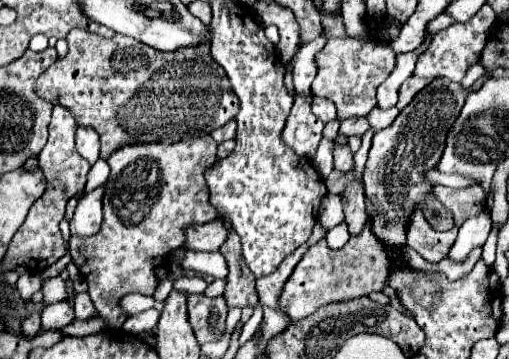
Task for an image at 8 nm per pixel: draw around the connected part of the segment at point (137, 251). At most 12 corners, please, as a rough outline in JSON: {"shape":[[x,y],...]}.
{"shape":[[211,135],[109,157],[103,223],[69,239],[109,327],[183,229],[217,219]]}

